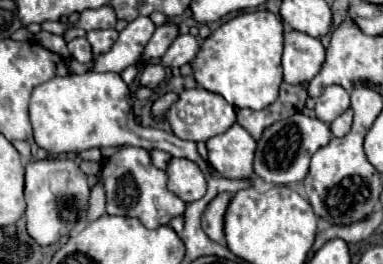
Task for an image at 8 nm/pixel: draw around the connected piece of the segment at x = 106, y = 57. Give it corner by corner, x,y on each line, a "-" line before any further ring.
147,16
135,18
133,22
127,24
127,28
123,32
119,32
119,38
109,52
93,58
93,62
95,62
93,70
117,72
117,74
123,72
127,66
135,64
141,58
153,32
155,32
155,24
151,22
151,18
147,18

